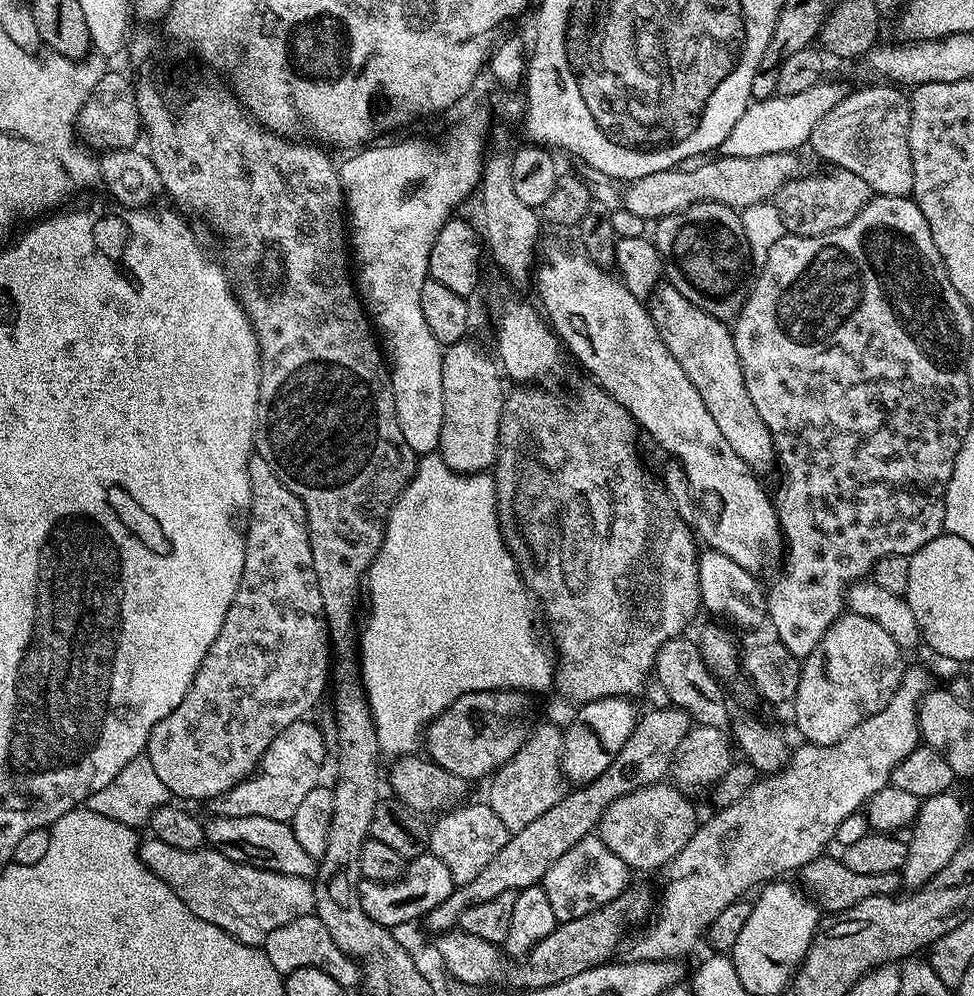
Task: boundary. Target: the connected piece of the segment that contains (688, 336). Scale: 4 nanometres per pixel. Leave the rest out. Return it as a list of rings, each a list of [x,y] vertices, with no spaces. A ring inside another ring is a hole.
[[[667,282],[656,287],[647,309],[662,342],[666,342],[666,350],[678,358],[678,366],[686,370],[686,378],[690,378],[690,382],[694,382],[694,390],[702,394],[706,410],[710,410],[718,430],[722,430],[734,454],[738,454],[753,473],[761,474],[771,468],[773,471],[777,463],[776,447],[758,410],[754,410],[754,402],[750,402],[750,394],[746,394],[746,378],[742,378],[742,362],[734,346],[732,328],[682,298],[682,294],[678,294],[678,290]]]

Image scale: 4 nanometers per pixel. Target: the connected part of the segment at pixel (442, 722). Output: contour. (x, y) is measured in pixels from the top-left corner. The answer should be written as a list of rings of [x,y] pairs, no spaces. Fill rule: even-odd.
[[[501,690],[498,692],[475,692],[474,694],[462,694],[462,698],[458,698],[458,702],[451,704],[446,710],[442,710],[442,714],[437,720],[432,721],[424,730],[422,737],[423,747],[428,747],[426,751],[427,759],[433,760],[438,766],[442,766],[442,770],[450,770],[450,774],[458,774],[458,778],[469,782],[475,782],[485,776],[485,778],[491,777],[495,773],[497,768],[501,768],[510,758],[514,758],[516,751],[522,747],[526,742],[526,738],[530,733],[534,725],[537,723],[538,717],[536,717],[536,708],[532,705],[533,697],[527,692],[513,692],[511,690]]]

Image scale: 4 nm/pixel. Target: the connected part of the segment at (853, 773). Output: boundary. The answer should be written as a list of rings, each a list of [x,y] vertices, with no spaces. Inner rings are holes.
[[[912,666],[905,667],[904,676],[897,687],[897,692],[886,707],[879,710],[878,713],[872,717],[866,718],[860,725],[855,726],[854,730],[846,734],[841,741],[834,742],[833,745],[816,745],[807,742],[801,743],[801,748],[791,753],[787,764],[781,768],[780,771],[765,775],[763,778],[757,779],[756,784],[750,786],[746,790],[746,794],[738,801],[730,806],[713,811],[713,816],[708,821],[701,823],[696,829],[696,833],[690,838],[690,842],[686,842],[686,846],[682,846],[682,850],[675,856],[672,861],[666,866],[666,873],[668,877],[664,880],[664,897],[659,897],[658,907],[654,912],[654,919],[643,929],[644,933],[637,938],[632,944],[632,953],[630,953],[633,960],[677,960],[684,958],[684,955],[695,946],[696,943],[701,943],[702,937],[707,933],[710,922],[714,922],[714,918],[718,918],[718,914],[722,914],[722,910],[726,910],[726,906],[730,906],[734,901],[741,899],[752,887],[763,885],[765,882],[775,881],[777,878],[784,878],[787,872],[803,869],[804,865],[815,860],[817,856],[825,851],[824,848],[829,843],[830,845],[836,839],[836,831],[846,818],[855,812],[861,811],[867,805],[868,800],[874,794],[878,794],[878,790],[889,787],[892,771],[894,766],[898,766],[898,762],[902,762],[902,758],[906,758],[906,754],[910,754],[921,743],[920,727],[918,726],[918,710],[920,709],[920,699],[924,697],[925,692],[929,691],[930,683],[928,684],[928,672],[924,668],[912,668]]]

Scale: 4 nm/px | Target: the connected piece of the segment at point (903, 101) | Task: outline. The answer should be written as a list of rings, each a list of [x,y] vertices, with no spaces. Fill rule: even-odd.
[[[884,82],[877,83],[877,85],[877,88],[860,88],[857,92],[849,91],[845,95],[844,100],[838,102],[838,106],[834,106],[834,110],[830,110],[830,114],[826,114],[826,118],[822,118],[822,122],[818,122],[818,126],[814,126],[810,148],[813,148],[828,163],[828,166],[845,168],[846,170],[850,170],[850,174],[858,174],[858,178],[862,178],[862,182],[866,182],[866,186],[870,186],[875,195],[911,197],[912,187],[914,186],[914,166],[910,158],[910,142],[908,141],[908,123],[910,122],[910,114],[912,113],[910,100],[905,93],[904,96],[900,93],[903,91],[899,87],[889,86]]]

